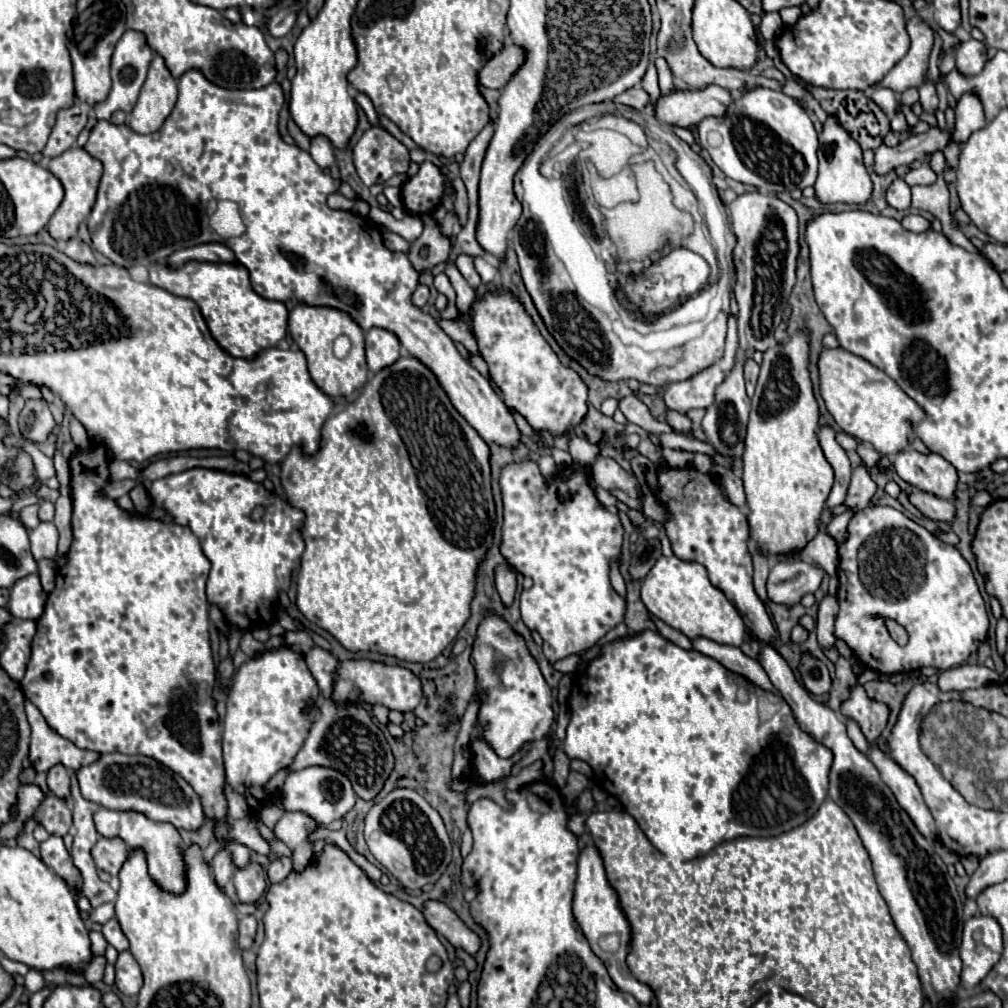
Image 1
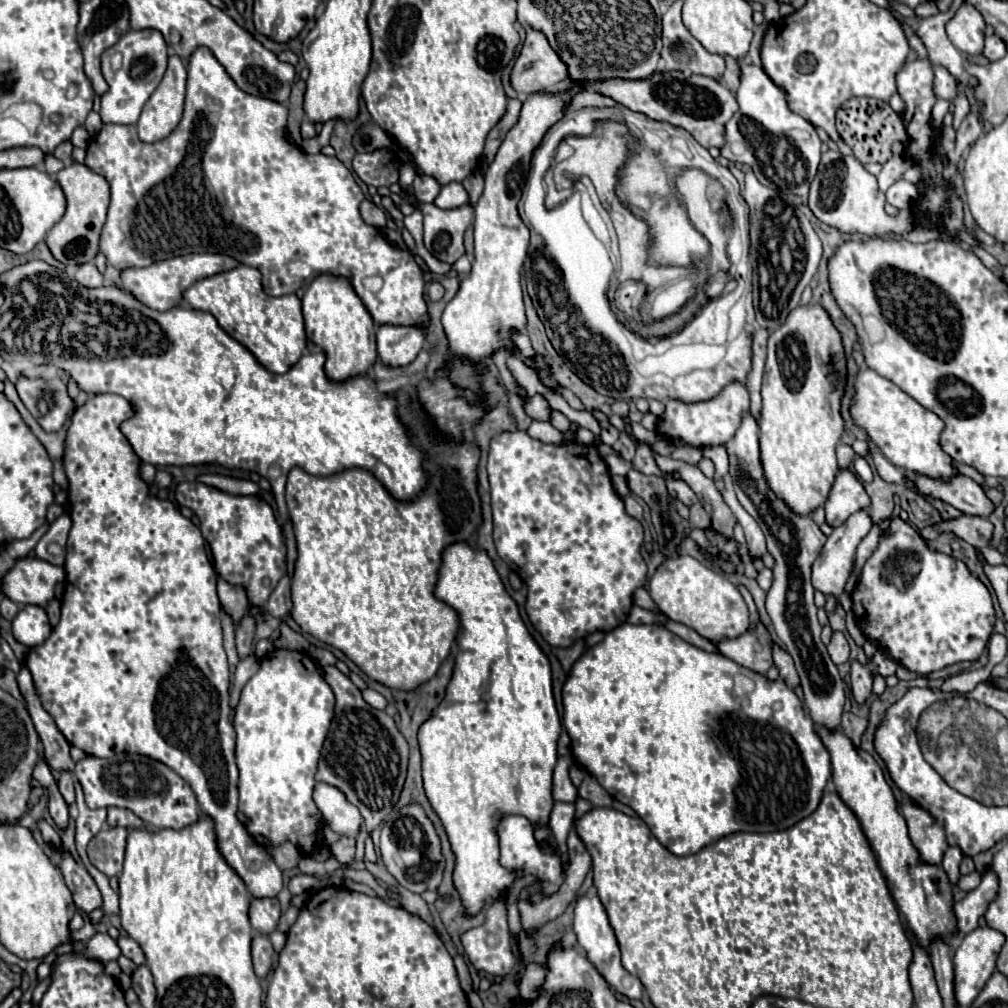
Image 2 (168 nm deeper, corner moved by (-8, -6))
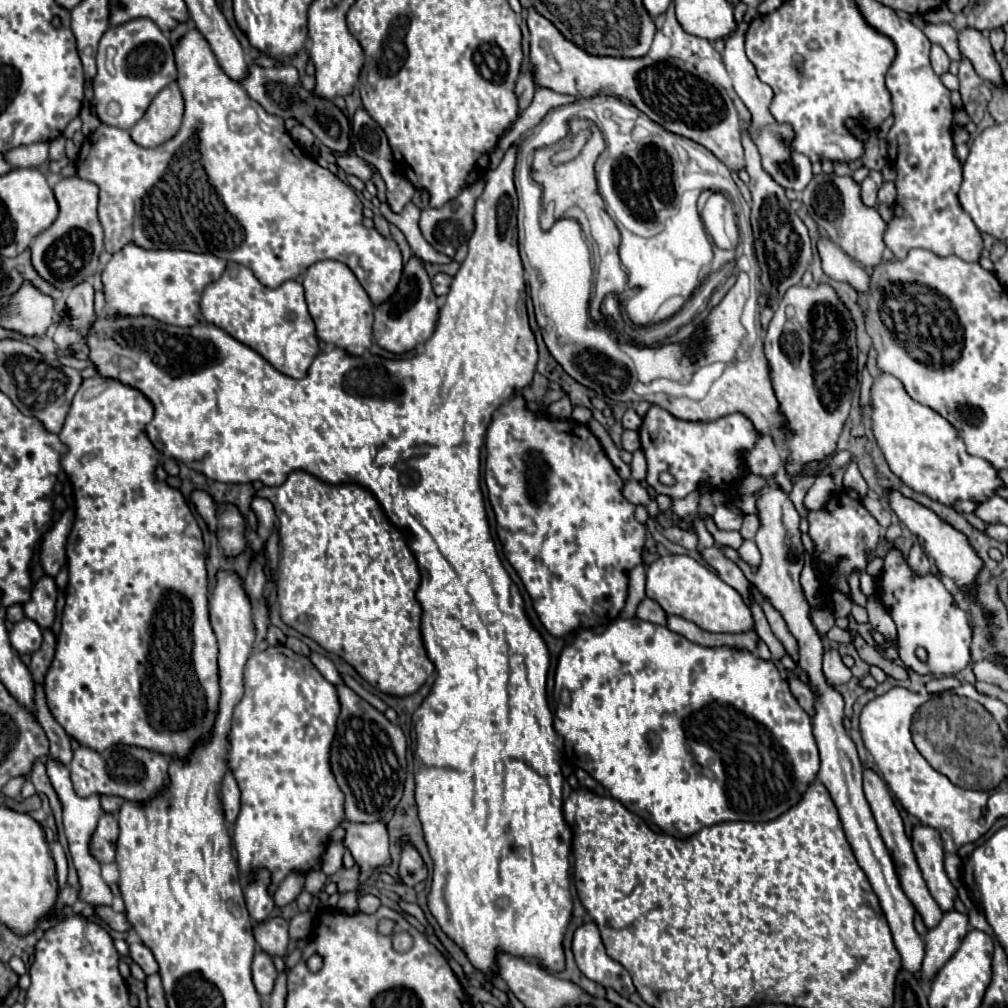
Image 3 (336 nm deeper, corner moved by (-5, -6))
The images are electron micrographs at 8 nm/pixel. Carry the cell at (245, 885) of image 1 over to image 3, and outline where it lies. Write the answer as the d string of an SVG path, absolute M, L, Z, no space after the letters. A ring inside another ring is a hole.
M277 916L277 918L269 918L261 924L257 924L253 928L253 936L257 940L257 944L261 946L263 952L267 952L269 956L287 956L287 946L289 946L289 924Z

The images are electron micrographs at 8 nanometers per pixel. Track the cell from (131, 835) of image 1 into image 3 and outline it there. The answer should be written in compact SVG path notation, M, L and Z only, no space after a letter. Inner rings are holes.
M101 796L101 808L105 810L105 812L111 812L111 814L117 814L119 812L119 808L121 808L121 804L123 804L123 798L119 798L119 796Z

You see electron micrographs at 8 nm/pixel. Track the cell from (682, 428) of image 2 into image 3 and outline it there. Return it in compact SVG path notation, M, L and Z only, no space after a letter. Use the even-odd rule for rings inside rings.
M651 406L643 418L639 436L641 450L647 458L645 480L657 490L657 494L665 494L669 498L685 498L701 486L711 486L713 490L723 492L729 504L739 498L739 482L747 476L745 468L741 468L741 464L745 464L741 454L755 446L755 430L743 414L729 414L715 422L685 422L673 418L659 406ZM661 472L673 474L677 484L673 488L661 484Z

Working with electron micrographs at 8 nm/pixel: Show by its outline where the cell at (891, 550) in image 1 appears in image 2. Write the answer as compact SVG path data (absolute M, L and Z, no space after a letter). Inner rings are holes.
M898 516L888 520L890 524L886 530L882 530L878 548L866 560L858 584L852 590L852 610L864 636L878 648L886 650L888 658L892 658L896 664L920 676L942 670L956 662L978 660L986 650L996 622L988 588L974 578L968 568L960 564L960 560L952 560L952 556L944 552L930 550L918 530L914 530L908 522L900 520Z

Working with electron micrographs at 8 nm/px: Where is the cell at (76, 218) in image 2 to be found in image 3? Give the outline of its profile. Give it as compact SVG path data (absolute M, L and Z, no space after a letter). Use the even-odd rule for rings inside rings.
M61 178L53 188L59 204L57 220L41 232L31 244L31 264L37 274L51 282L55 288L69 290L99 272L99 254L103 252L103 226L97 218L99 188L93 182L73 178Z

